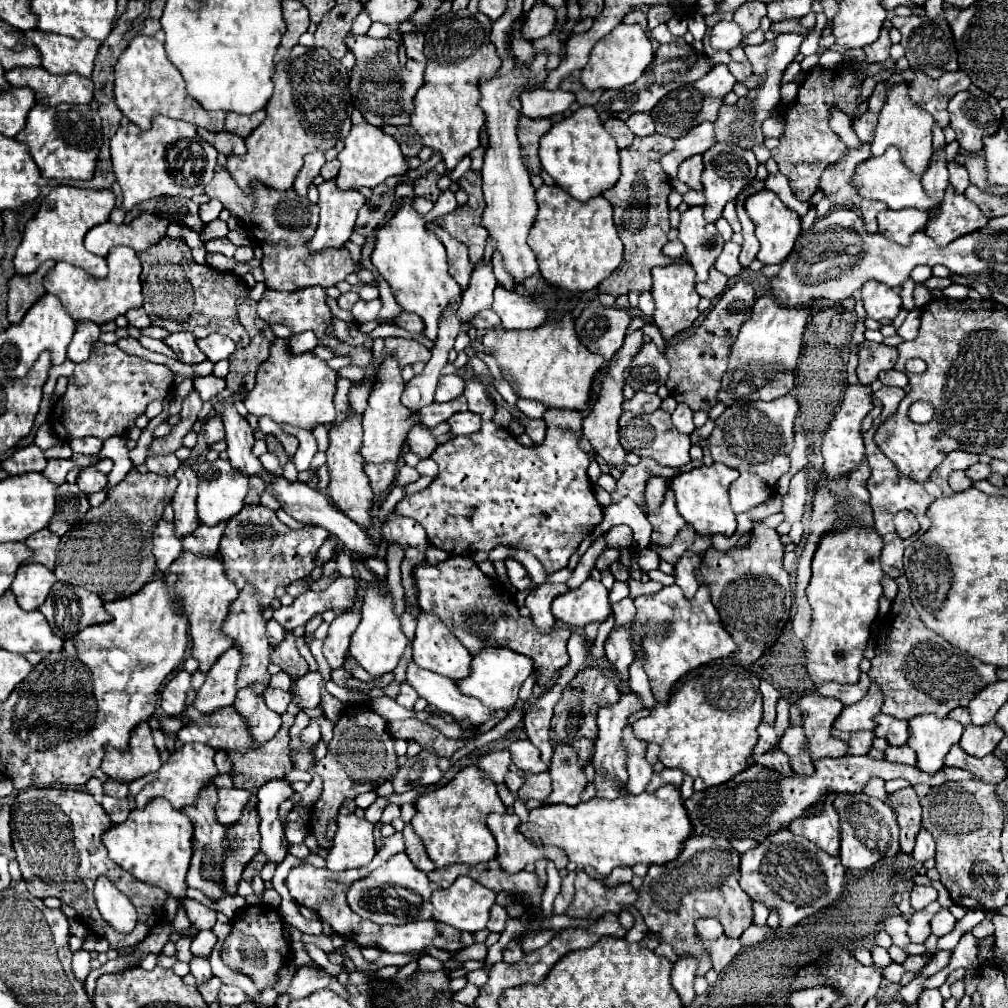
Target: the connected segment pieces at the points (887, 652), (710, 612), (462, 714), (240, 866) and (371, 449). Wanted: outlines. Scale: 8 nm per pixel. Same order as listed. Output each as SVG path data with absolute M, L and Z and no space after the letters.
M904 576L896 580L898 596L892 602L888 622L878 638L876 656L872 658L872 668L868 672L870 680L878 684L884 694L882 712L910 720L920 714L934 714L946 718L950 710L968 706L978 690L996 682L996 666L984 664L970 654L954 648L942 636L928 630L918 612L910 602L910 586Z
M676 584L664 586L654 598L638 596L634 604L638 612L634 616L632 628L640 632L642 648L633 643L632 650L634 654L640 650L644 652L642 668L648 674L654 698L660 704L666 704L666 700L670 700L674 684L690 670L700 668L712 660L726 658L736 652L734 640L720 624L720 616L714 604L710 602L708 586L700 586L694 600L686 600Z
M408 662L406 682L432 706L444 714L450 714L458 722L468 720L472 724L486 724L494 716L494 712L488 710L478 698L462 694L450 678L418 668L414 662Z
M250 796L250 804L246 804L246 812L242 818L228 826L226 834L226 860L222 860L222 870L226 880L226 896L236 896L238 882L242 880L244 868L252 862L256 852L260 850L260 832L258 832L258 812L256 812L258 796Z
M388 358L380 368L378 382L370 394L368 408L364 412L364 422L362 422L364 442L360 448L360 456L364 458L364 462L370 462L370 464L398 462L398 456L400 456L404 440L406 440L406 432L414 426L414 422L410 422L412 412L400 402L402 392L404 392L404 382L400 376L398 362L394 358Z

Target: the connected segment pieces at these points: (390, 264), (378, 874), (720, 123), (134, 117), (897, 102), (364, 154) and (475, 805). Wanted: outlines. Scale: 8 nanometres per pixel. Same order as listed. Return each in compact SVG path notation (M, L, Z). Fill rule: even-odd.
M402 200L402 206L392 220L378 228L376 234L378 240L372 254L372 264L390 284L398 306L404 312L418 314L424 320L424 336L436 340L438 322L444 310L448 306L458 306L462 298L462 288L448 274L444 246L438 242L434 232L426 230L426 222L422 214L412 208L412 200Z
M402 852L398 856L392 856L384 866L376 868L370 872L366 878L358 880L352 884L356 892L348 890L348 904L350 908L360 914L366 920L374 920L376 924L406 924L406 922L416 922L416 920L428 920L432 918L432 904L430 904L430 894L432 894L432 882L428 876L418 870L410 858ZM416 888L414 892L402 892ZM396 918L396 922L394 922ZM400 918L400 920L398 920Z
M780 34L774 42L764 42L760 46L746 46L746 58L752 64L752 72L760 76L760 82L756 88L752 88L746 96L738 98L736 104L732 106L722 106L718 110L718 118L714 122L714 136L716 142L720 144L738 144L740 148L752 150L754 146L760 146L764 142L764 132L762 132L762 122L766 118L772 116L774 106L780 102L780 82L782 82L782 74L788 68L788 64L796 58L800 44L802 44L804 36L802 34Z
M136 36L118 58L114 68L114 96L116 96L116 106L122 110L122 114L142 130L148 130L152 118L158 114L186 120L210 132L220 132L224 128L226 112L204 110L194 98L188 96L184 88L184 78L180 76L178 68L168 60L164 52L164 44L154 36Z
M892 74L886 84L886 104L878 118L876 136L872 142L872 156L882 156L888 146L894 146L902 154L902 164L906 164L914 174L922 176L932 158L932 126L934 118L926 110L910 102L904 78L900 74Z
M362 122L358 126L352 126L350 136L344 140L346 148L338 154L338 160L342 162L342 168L336 176L336 184L340 190L358 190L362 186L374 188L382 184L390 176L406 174L408 164L400 152L400 144L382 132L382 128L372 126L368 122Z
M468 766L456 774L446 786L428 792L416 802L418 814L412 820L414 834L422 840L428 858L440 868L448 864L480 864L496 856L496 840L488 832L486 816L490 812L506 812L496 794L496 784L484 778L476 766Z

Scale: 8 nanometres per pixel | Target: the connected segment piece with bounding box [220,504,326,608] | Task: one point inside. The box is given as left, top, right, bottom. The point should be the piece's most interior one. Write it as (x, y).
(257, 549)

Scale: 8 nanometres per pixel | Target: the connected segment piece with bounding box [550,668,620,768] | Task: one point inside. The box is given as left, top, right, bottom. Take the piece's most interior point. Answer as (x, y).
(574, 722)

